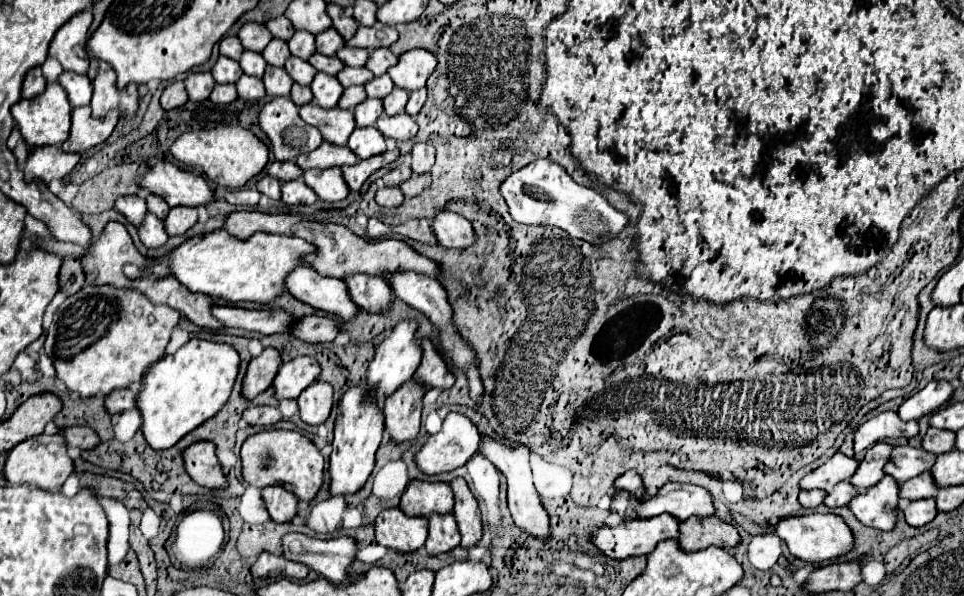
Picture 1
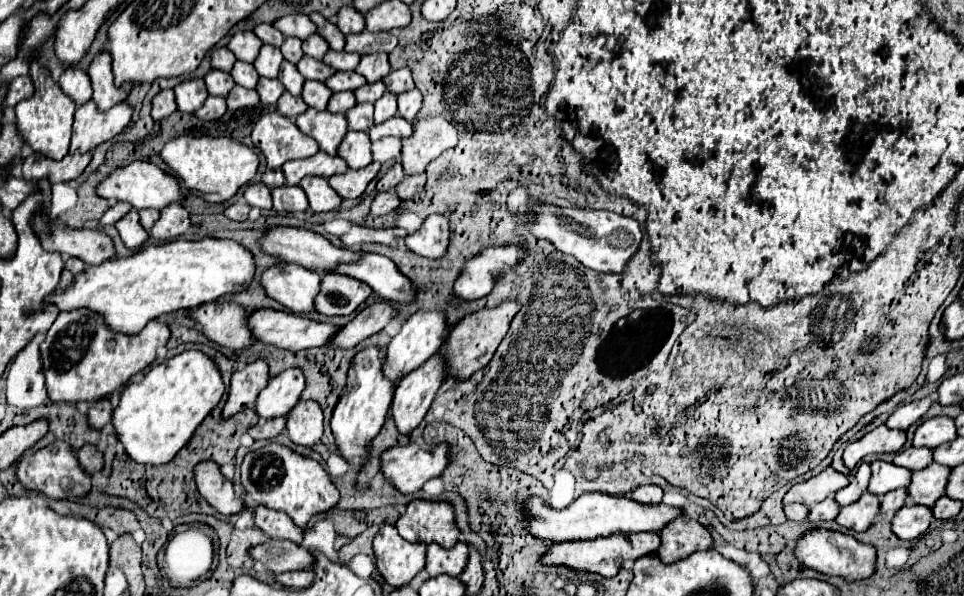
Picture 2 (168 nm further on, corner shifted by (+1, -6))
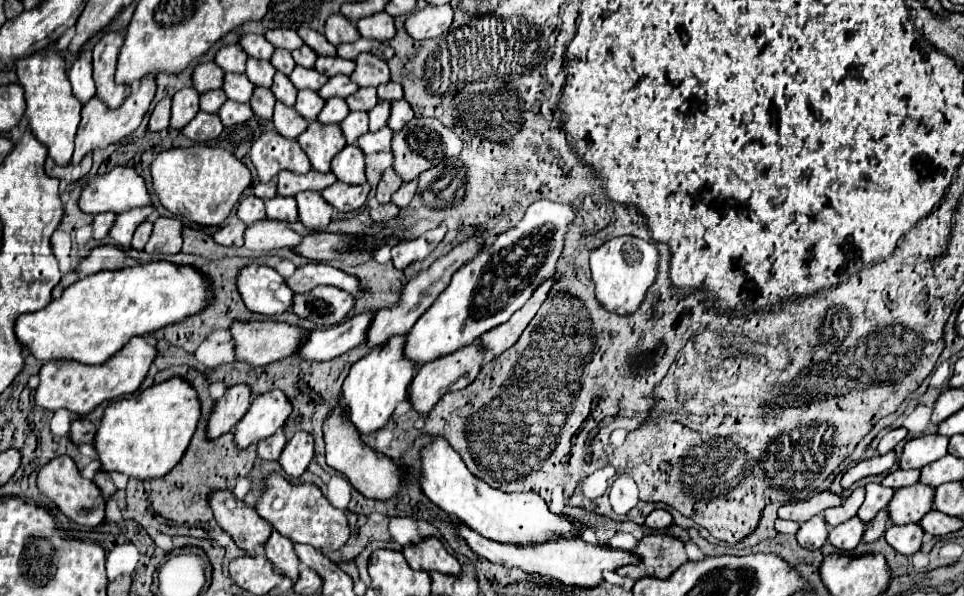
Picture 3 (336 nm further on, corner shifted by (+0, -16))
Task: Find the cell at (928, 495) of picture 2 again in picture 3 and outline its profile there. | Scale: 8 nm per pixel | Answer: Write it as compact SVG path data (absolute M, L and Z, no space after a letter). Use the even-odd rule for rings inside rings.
M913 484L897 490L887 504L889 520L893 524L917 524L933 506L933 488L925 484Z

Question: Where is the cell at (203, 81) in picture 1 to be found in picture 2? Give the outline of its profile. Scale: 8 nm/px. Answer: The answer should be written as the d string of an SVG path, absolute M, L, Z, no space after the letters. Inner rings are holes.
M202 78L186 80L174 88L176 92L176 104L180 112L196 112L204 100L208 98L208 90Z

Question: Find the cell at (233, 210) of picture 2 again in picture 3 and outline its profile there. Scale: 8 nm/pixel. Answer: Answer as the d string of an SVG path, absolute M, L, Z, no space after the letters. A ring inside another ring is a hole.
M229 220L213 234L213 240L221 246L243 246L243 232L245 224L241 224L241 220Z

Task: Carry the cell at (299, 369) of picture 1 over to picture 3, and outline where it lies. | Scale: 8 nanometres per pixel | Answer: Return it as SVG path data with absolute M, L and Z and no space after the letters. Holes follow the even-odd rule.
M269 390L261 396L255 396L247 414L237 422L235 446L239 450L247 448L253 442L265 440L275 434L291 414L291 402L281 390Z

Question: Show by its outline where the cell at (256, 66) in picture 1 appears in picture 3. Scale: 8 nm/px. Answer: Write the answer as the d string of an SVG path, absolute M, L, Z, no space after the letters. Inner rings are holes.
M225 74L223 78L223 92L229 100L235 102L247 102L253 94L253 84L243 74Z

